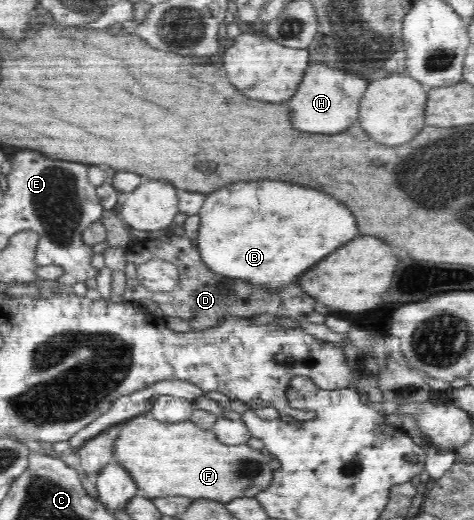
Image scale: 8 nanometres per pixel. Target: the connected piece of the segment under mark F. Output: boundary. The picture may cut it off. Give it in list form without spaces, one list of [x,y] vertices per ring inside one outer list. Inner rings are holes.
[[[148,414],[138,415],[137,417],[131,417],[123,424],[118,425],[118,436],[115,440],[115,446],[113,446],[113,453],[115,453],[116,462],[121,465],[121,467],[127,469],[127,473],[133,478],[133,481],[137,484],[139,493],[142,496],[147,496],[149,499],[161,498],[163,496],[186,496],[187,498],[193,499],[209,499],[214,500],[220,503],[231,502],[235,498],[245,498],[245,497],[255,497],[259,495],[259,492],[263,493],[263,490],[271,487],[273,483],[273,469],[269,467],[270,459],[268,456],[263,455],[260,449],[254,448],[249,443],[238,444],[229,446],[223,444],[216,439],[216,436],[213,434],[213,431],[210,429],[203,429],[196,426],[193,422],[182,421],[182,422],[173,422],[173,423],[163,423],[153,418],[149,417]]]

